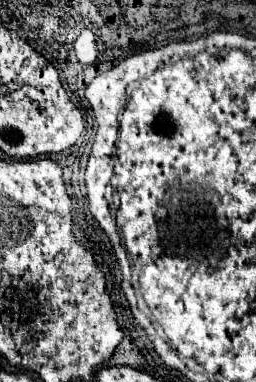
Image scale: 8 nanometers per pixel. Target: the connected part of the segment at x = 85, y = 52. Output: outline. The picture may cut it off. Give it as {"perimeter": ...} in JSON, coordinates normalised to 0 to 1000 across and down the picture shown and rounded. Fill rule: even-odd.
{"perimeter":[[[352,73],[320,79],[320,89],[313,89],[305,105],[289,110],[289,136],[297,136],[297,147],[305,147],[305,157],[313,157],[320,168],[359,168],[359,162],[375,157],[375,147],[383,147],[375,89],[367,89]]]}

